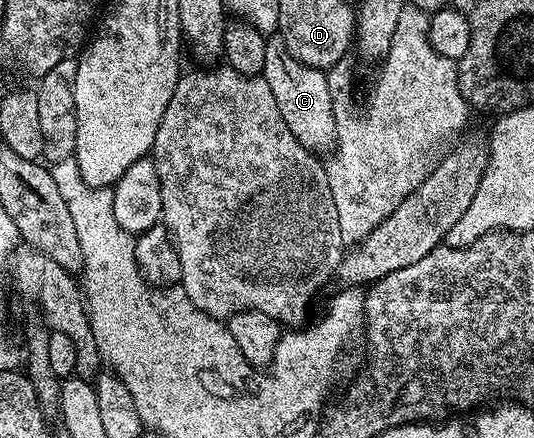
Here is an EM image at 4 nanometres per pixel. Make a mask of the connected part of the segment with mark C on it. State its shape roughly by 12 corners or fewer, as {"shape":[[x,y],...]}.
{"shape":[[268,39],[262,78],[305,150],[333,153],[337,100],[324,69]]}

